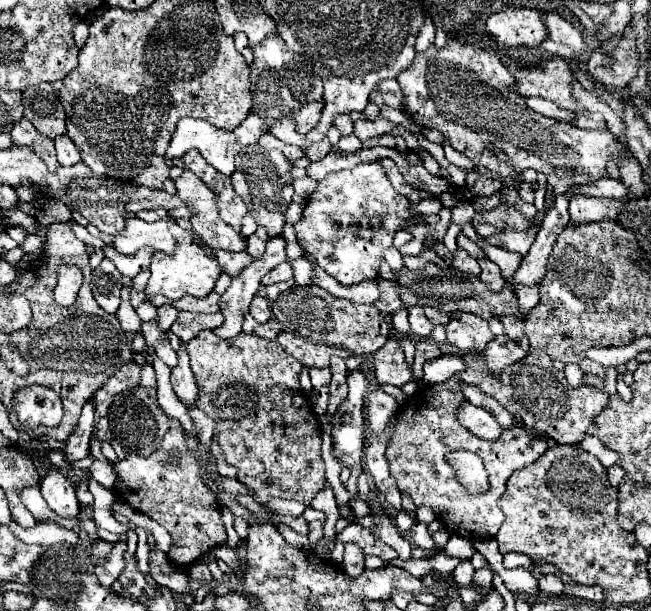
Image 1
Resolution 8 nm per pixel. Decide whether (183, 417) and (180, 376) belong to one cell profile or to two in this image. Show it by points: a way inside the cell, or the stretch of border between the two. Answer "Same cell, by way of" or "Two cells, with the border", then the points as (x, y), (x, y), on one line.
Two cells, with the border (171, 368), (170, 383), (177, 398), (187, 407)

